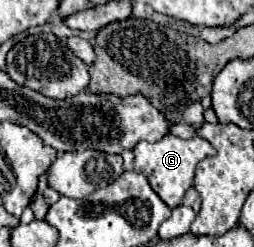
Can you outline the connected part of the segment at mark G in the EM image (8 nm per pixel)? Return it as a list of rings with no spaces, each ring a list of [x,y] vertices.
[[[168,134],[158,142],[138,142],[136,144],[134,170],[148,178],[152,190],[160,196],[160,200],[164,200],[164,204],[168,204],[168,208],[176,208],[182,204],[186,190],[192,186],[196,164],[208,156],[214,156],[214,154],[216,154],[214,146],[204,138],[182,140],[178,136]]]

